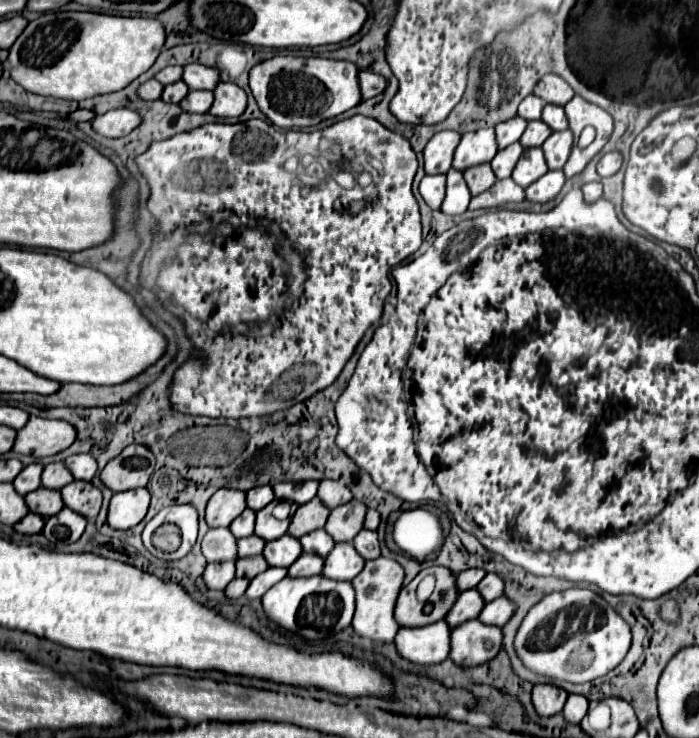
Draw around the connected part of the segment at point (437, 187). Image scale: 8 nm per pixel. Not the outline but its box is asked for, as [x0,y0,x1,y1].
[420,174,446,210]

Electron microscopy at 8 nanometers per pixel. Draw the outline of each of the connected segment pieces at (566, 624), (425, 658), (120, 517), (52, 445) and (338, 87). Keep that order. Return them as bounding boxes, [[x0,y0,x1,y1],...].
[[516,588,632,682],[396,622,450,664],[108,488,150,530],[14,416,76,458],[250,56,362,130]]

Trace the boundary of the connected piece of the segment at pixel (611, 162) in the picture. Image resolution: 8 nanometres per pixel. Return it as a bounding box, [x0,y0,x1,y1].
[598,152,622,178]

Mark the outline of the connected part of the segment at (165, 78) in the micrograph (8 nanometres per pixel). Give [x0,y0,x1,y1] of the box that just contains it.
[156,66,184,86]

